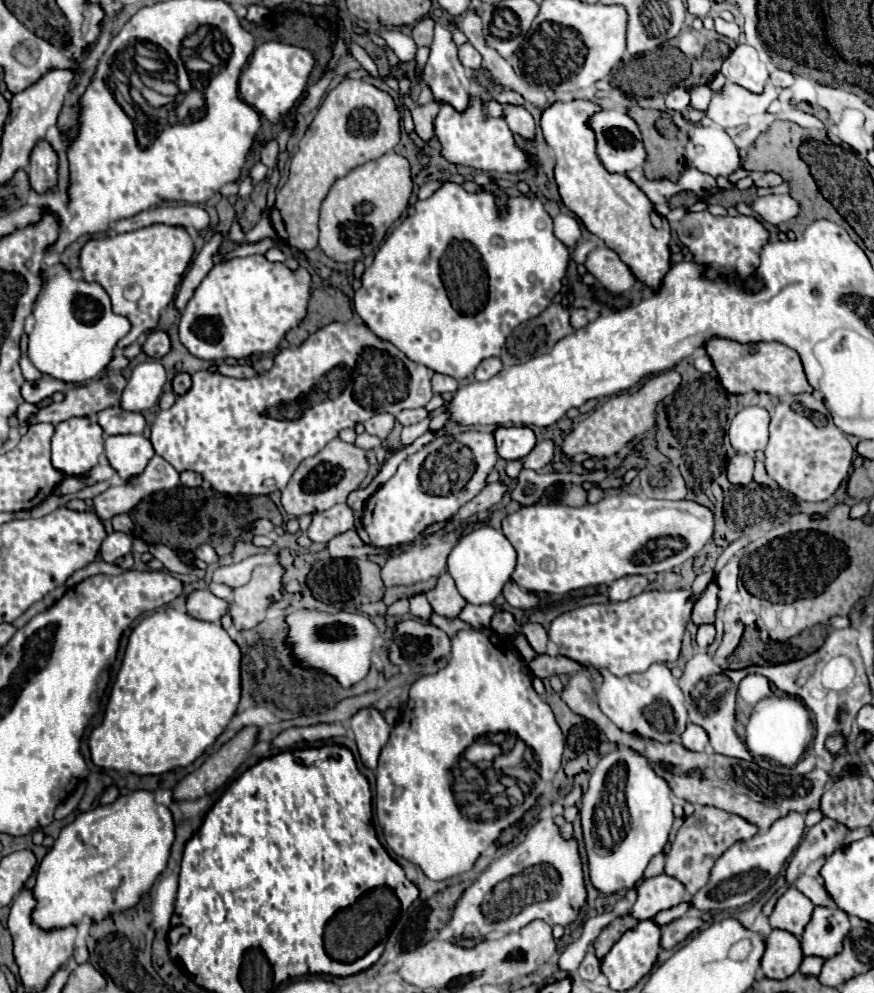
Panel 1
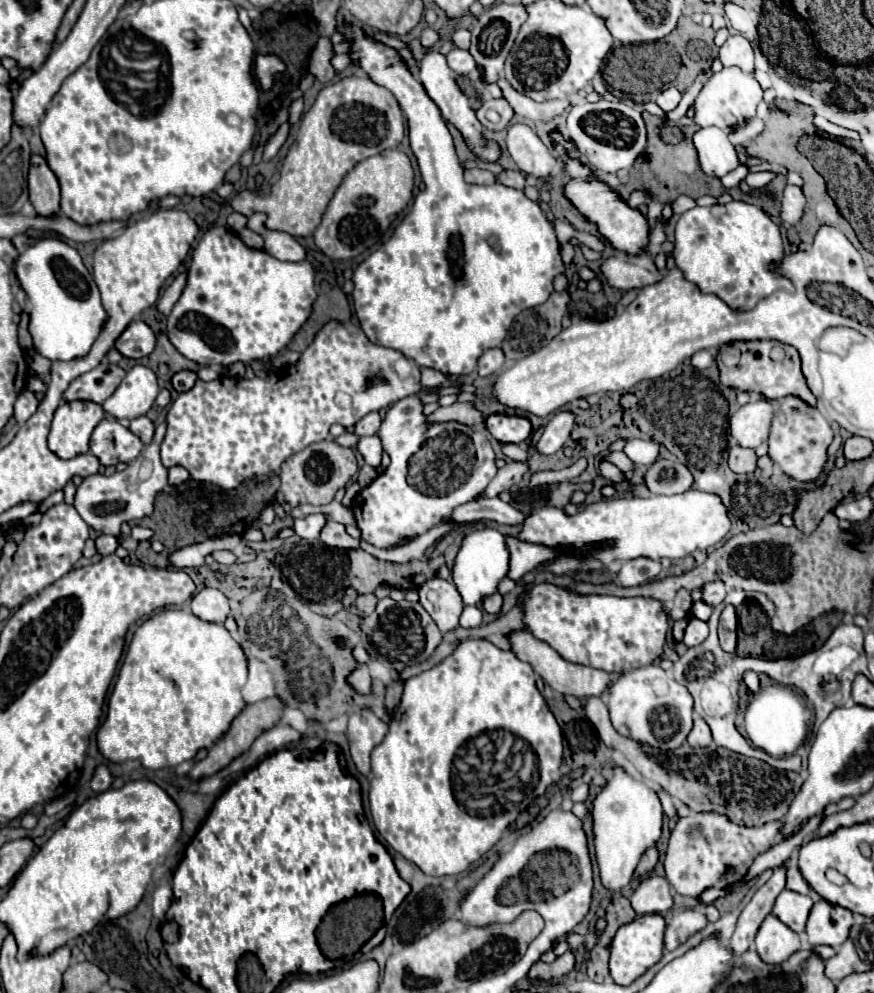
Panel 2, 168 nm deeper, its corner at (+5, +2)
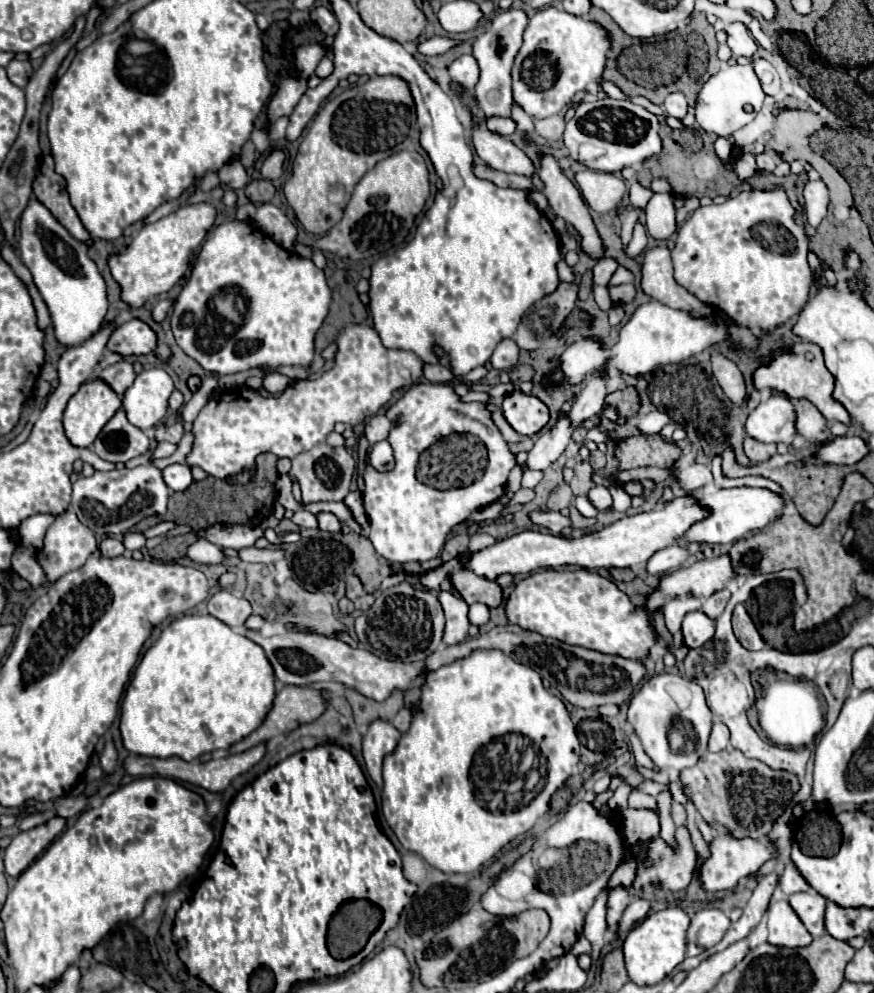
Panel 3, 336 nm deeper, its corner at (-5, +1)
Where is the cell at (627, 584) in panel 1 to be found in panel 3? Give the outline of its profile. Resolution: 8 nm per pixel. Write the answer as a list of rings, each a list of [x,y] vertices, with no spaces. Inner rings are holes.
[[[674,543],[666,549],[660,549],[650,557],[648,561],[648,573],[652,575],[664,575],[668,571],[678,569],[688,559],[688,545],[686,543]]]

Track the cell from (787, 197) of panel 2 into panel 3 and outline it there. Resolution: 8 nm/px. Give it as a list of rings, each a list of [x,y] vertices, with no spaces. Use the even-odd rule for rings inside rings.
[[[822,179],[818,181],[808,181],[806,187],[804,187],[804,209],[806,209],[806,217],[808,217],[808,223],[812,227],[818,227],[820,221],[826,217],[828,213],[828,187],[824,185]]]

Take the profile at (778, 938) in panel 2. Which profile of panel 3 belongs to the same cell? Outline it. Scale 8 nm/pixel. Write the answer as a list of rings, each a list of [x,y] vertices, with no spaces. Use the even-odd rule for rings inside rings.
[[[786,899],[772,901],[766,913],[768,919],[768,941],[780,947],[806,947],[812,935],[794,913]]]

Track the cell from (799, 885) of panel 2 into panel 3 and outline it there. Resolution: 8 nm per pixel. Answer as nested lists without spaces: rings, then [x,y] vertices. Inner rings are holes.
[[[792,863],[780,871],[778,887],[784,891],[784,895],[792,895],[798,891],[810,891],[810,885],[802,879],[802,875],[798,873],[798,869]]]

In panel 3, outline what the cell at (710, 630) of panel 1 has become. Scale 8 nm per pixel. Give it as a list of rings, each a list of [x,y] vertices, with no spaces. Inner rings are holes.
[[[702,611],[686,613],[682,621],[682,635],[686,647],[702,647],[714,637],[714,621],[706,617]]]

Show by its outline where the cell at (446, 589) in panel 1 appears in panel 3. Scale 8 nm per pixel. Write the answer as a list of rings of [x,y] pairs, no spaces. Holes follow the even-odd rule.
[[[440,591],[436,593],[442,607],[444,607],[444,615],[446,615],[446,629],[444,629],[444,637],[442,641],[446,645],[458,645],[468,637],[468,605],[466,601],[456,595],[454,591]]]

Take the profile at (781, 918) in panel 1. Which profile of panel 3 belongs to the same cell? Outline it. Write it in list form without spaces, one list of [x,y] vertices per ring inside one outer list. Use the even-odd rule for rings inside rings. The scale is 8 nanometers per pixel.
[[[806,891],[806,893],[794,893],[788,897],[788,903],[804,923],[804,927],[810,931],[812,937],[820,937],[826,933],[824,927],[824,907],[826,899],[818,895],[816,891]]]

